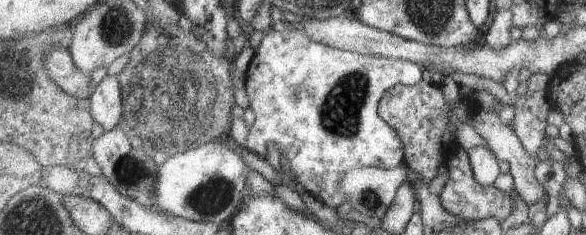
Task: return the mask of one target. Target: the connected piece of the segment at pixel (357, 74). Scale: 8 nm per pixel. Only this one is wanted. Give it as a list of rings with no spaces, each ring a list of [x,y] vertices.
[[[293,25],[288,26],[282,31],[274,28],[270,29],[264,33],[259,47],[254,50],[254,55],[248,63],[245,72],[247,94],[251,108],[255,111],[255,122],[248,136],[246,149],[251,152],[256,152],[259,156],[266,157],[266,153],[268,153],[268,143],[274,143],[278,151],[290,161],[292,179],[301,183],[308,194],[311,194],[316,200],[320,200],[331,208],[340,207],[342,204],[346,205],[348,204],[349,197],[343,192],[342,183],[343,180],[346,179],[346,175],[349,171],[352,171],[354,167],[374,166],[388,170],[400,168],[405,165],[404,158],[406,158],[406,149],[404,142],[400,139],[399,132],[379,114],[379,105],[380,102],[383,101],[383,97],[388,93],[388,90],[400,84],[414,85],[422,82],[422,79],[424,79],[422,67],[420,67],[420,64],[410,60],[385,58],[372,54],[359,54],[358,52],[349,52],[341,50],[340,48],[333,48],[323,43],[315,42],[304,29],[298,29],[298,27],[294,27]]]

